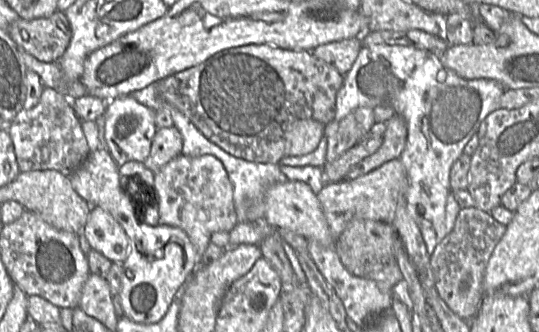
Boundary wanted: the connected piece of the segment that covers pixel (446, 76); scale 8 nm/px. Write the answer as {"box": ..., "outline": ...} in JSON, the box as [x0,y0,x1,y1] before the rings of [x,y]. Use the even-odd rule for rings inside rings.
{"box":[333,45,505,256],"outline":[[[401,45],[362,46],[351,69],[344,75],[343,84],[336,95],[333,121],[340,121],[359,107],[374,109],[384,105],[391,106],[395,114],[402,116],[406,121],[407,141],[399,157],[409,179],[406,204],[410,215],[420,227],[429,256],[446,236],[445,206],[447,196],[451,192],[451,166],[463,153],[465,145],[477,132],[486,116],[500,109],[500,99],[505,90],[502,84],[494,80],[466,80],[459,77],[442,63],[440,54]]]}

